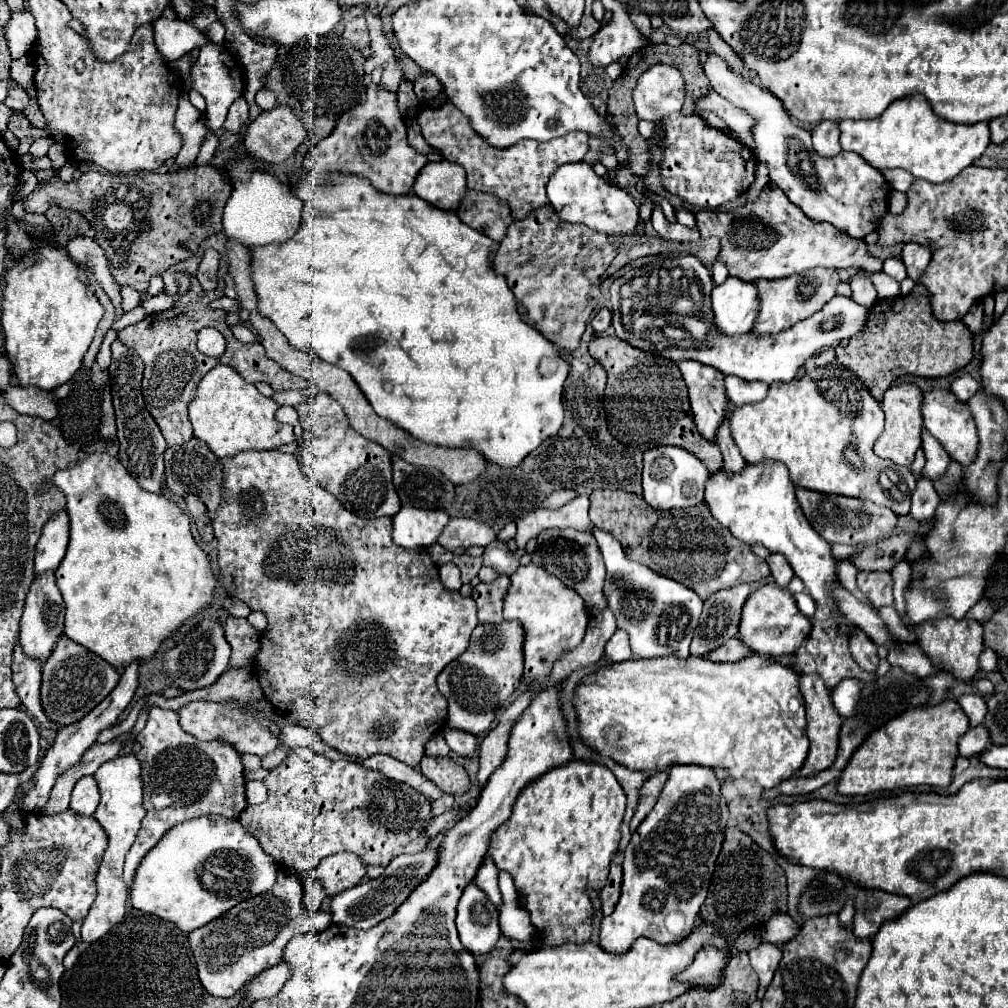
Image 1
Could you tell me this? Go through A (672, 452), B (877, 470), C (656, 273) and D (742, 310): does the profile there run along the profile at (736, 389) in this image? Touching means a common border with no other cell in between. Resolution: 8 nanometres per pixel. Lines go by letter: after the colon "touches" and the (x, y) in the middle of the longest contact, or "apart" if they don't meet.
A: apart
B: touches (753, 403)
C: touches (747, 380)
D: apart

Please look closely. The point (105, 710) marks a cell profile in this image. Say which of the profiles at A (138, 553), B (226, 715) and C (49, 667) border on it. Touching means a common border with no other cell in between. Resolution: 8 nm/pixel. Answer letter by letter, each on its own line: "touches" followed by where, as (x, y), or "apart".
A: touches (129, 663)
B: apart
C: touches (96, 706)

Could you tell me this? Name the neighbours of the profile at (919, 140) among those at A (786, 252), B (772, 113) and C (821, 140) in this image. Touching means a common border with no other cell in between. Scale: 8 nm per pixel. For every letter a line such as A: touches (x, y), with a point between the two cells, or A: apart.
A: apart
B: touches (862, 157)
C: touches (839, 136)

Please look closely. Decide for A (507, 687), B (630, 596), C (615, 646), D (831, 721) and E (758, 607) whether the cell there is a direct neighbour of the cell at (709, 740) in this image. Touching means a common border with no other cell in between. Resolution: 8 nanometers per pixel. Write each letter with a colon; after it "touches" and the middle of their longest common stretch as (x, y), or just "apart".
A: apart
B: touches (661, 656)
C: touches (621, 661)
D: touches (805, 724)
E: touches (762, 656)

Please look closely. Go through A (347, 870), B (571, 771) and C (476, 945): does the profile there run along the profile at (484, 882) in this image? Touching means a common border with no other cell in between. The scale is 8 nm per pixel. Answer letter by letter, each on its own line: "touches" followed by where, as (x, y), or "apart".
A: apart
B: touches (493, 862)
C: touches (485, 894)

